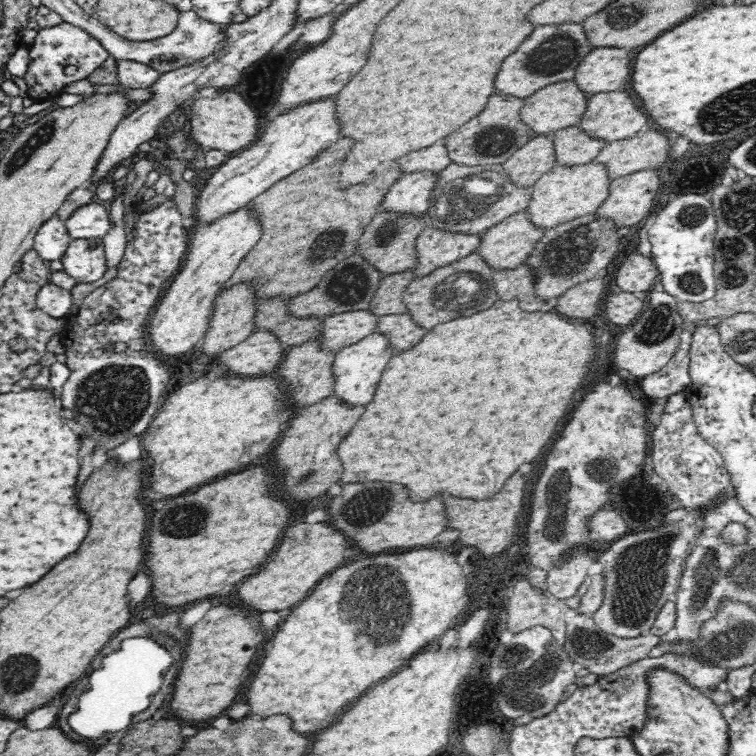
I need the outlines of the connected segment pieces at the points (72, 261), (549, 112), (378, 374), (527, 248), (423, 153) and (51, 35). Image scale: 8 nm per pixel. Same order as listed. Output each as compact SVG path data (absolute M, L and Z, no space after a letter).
M72 239L61 262L64 272L77 283L92 284L100 280L108 270L104 241Z
M574 79L546 85L544 88L525 98L525 107L522 108L522 117L532 126L535 134L550 134L558 129L580 124L593 93L586 91Z
M378 331L342 347L336 353L336 360L334 360L334 371L338 374L338 382L336 382L334 393L342 397L348 404L350 402L352 404L372 402L372 398L376 394L376 388L378 388L378 382L380 382L386 367L389 366L390 359L397 351L392 337Z
M524 209L484 231L478 251L496 270L518 268L534 254L547 229L533 221L530 211Z
M440 140L434 144L407 152L406 156L400 158L400 163L404 167L404 172L426 169L442 172L445 166L453 162L446 140Z
M64 22L60 26L52 26L52 28L43 28L37 31L34 42L30 44L30 64L23 75L25 82L28 86L27 96L33 100L56 100L62 93L64 88L72 82L80 82L80 80L89 80L94 74L100 71L108 60L109 53L102 45L88 36L80 28Z

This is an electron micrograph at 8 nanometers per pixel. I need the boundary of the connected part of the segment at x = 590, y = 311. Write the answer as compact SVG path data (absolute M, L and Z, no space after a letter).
M594 277L586 280L560 296L558 305L554 308L563 315L576 319L582 316L594 316L602 304L606 286L608 286L608 278Z

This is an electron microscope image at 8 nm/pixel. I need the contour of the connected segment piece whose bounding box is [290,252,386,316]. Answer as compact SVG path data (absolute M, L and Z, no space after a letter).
M358 252L347 256L339 264L336 264L335 268L330 269L320 283L310 291L292 297L290 311L294 315L320 313L320 315L330 316L354 309L370 309L370 304L375 300L381 281L385 276L382 270L366 259L362 253Z

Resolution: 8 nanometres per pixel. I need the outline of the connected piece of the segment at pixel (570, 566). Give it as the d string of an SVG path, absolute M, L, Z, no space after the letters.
M578 552L564 567L552 571L549 575L549 589L553 596L561 597L562 600L574 598L582 584L590 579L590 570L595 561L592 555Z

